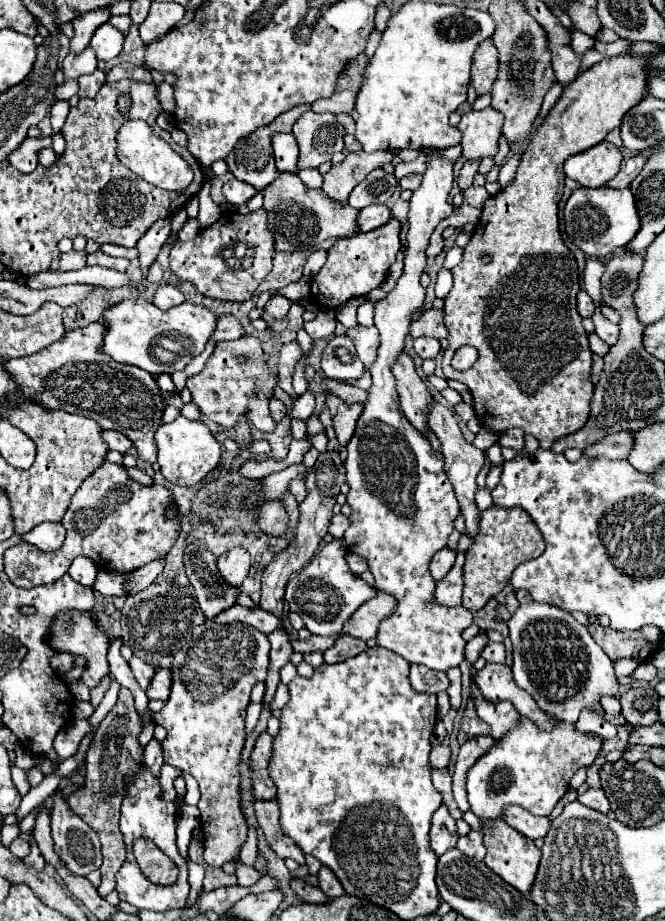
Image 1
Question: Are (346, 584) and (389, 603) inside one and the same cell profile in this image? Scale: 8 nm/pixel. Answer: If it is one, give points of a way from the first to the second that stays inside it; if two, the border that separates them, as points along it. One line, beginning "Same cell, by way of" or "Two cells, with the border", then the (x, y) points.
Two cells, with the border (340, 635), (343, 625), (352, 617), (352, 614), (363, 603), (373, 599), (378, 592)

